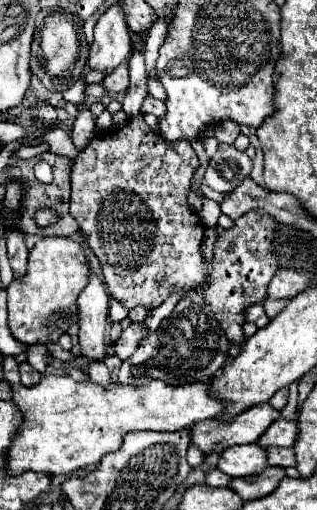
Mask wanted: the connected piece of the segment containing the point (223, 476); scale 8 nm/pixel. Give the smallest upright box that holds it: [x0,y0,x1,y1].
[207,469,231,487]

